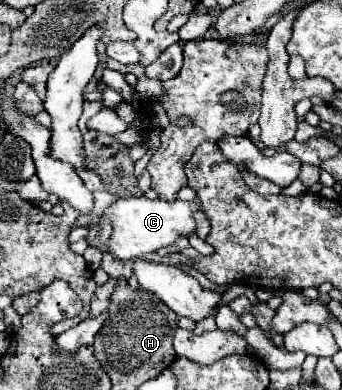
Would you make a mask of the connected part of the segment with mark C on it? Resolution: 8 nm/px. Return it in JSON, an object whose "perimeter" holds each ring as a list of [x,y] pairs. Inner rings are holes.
{"perimeter":[[[130,196],[130,198],[118,198],[110,208],[106,208],[106,216],[112,222],[112,238],[110,238],[110,254],[120,260],[130,260],[148,252],[156,252],[160,248],[168,248],[174,244],[180,236],[188,238],[196,234],[196,220],[194,212],[204,212],[202,204],[182,202],[182,200],[148,200],[144,196]]]}

